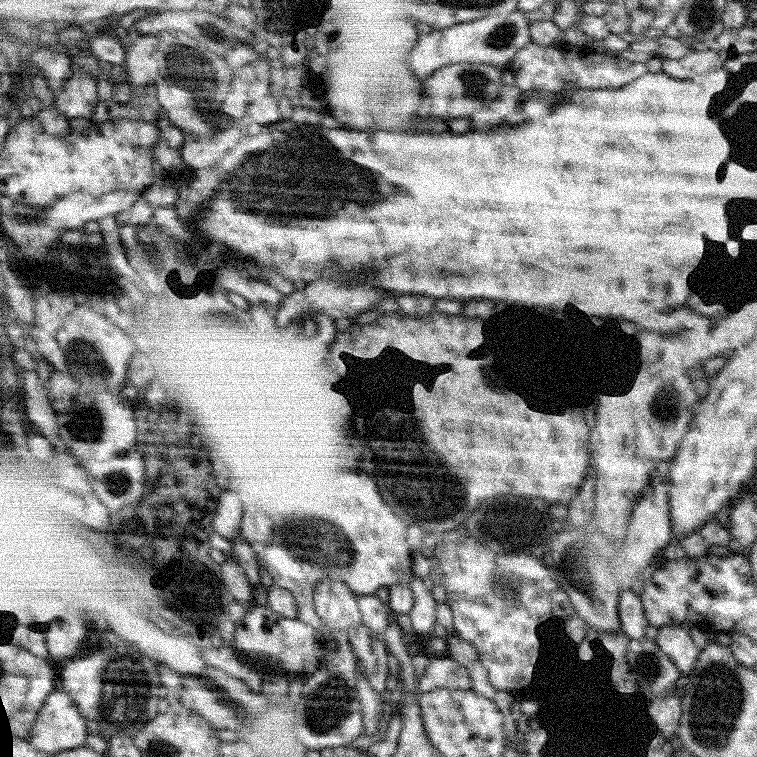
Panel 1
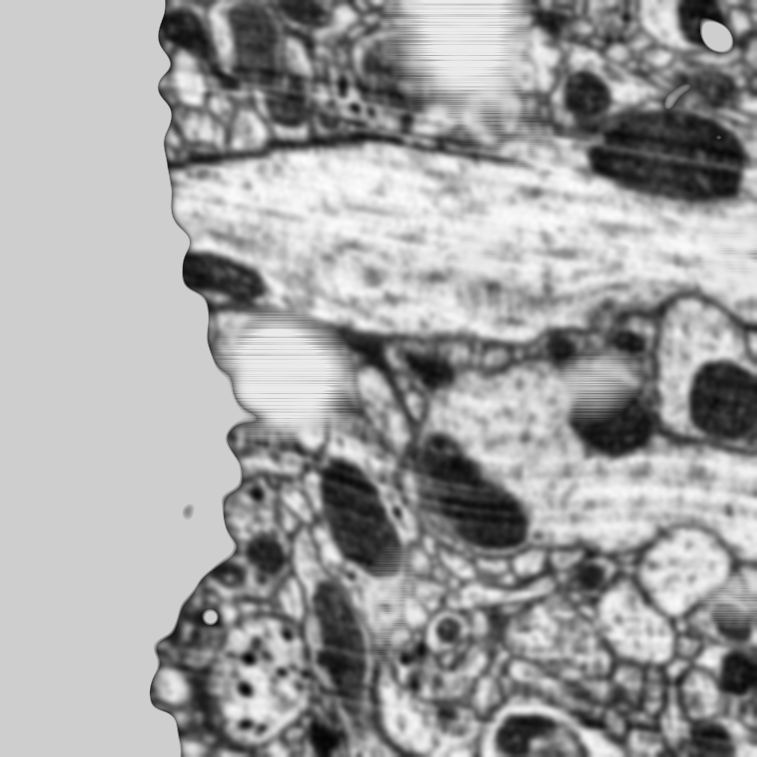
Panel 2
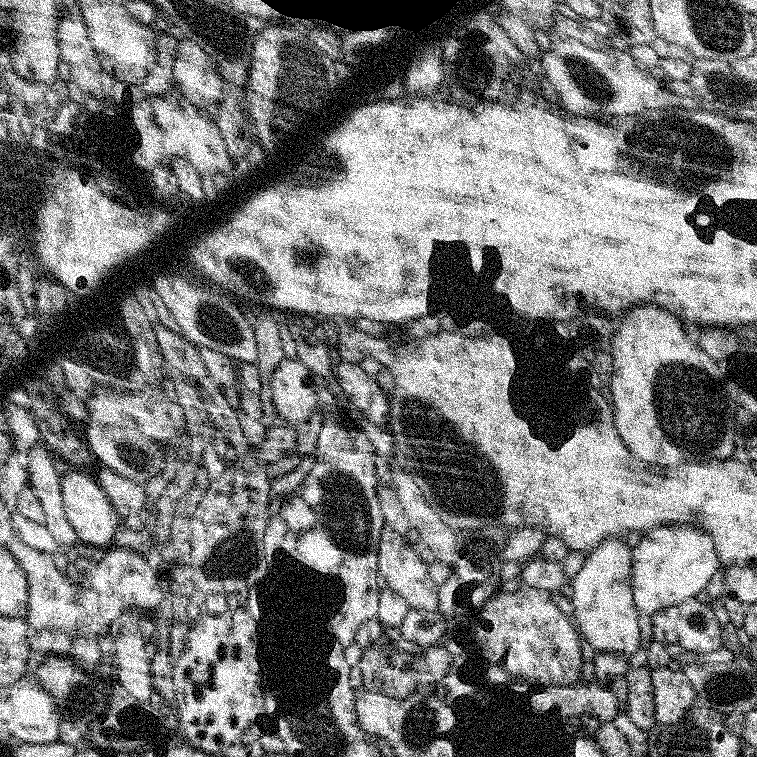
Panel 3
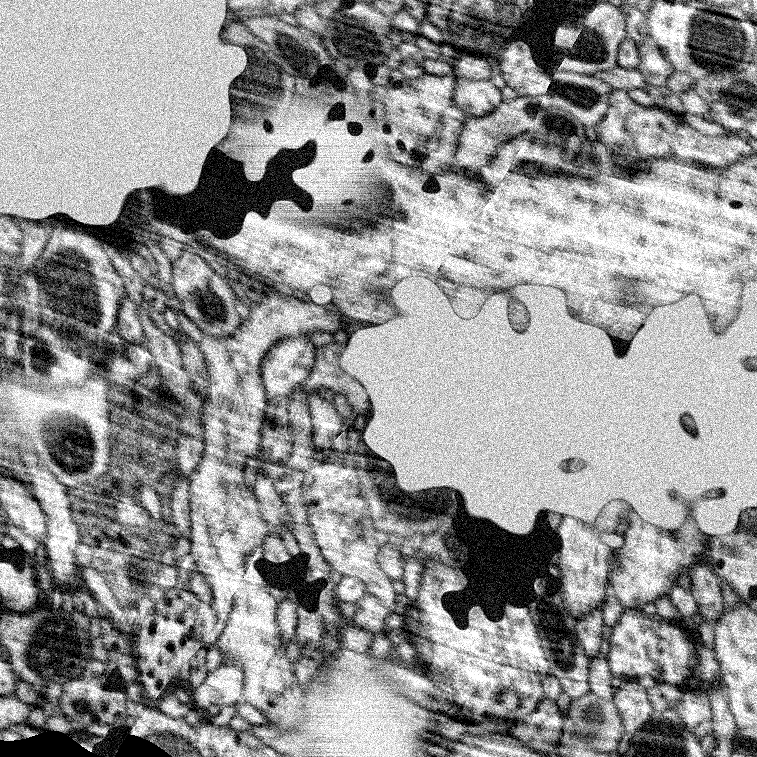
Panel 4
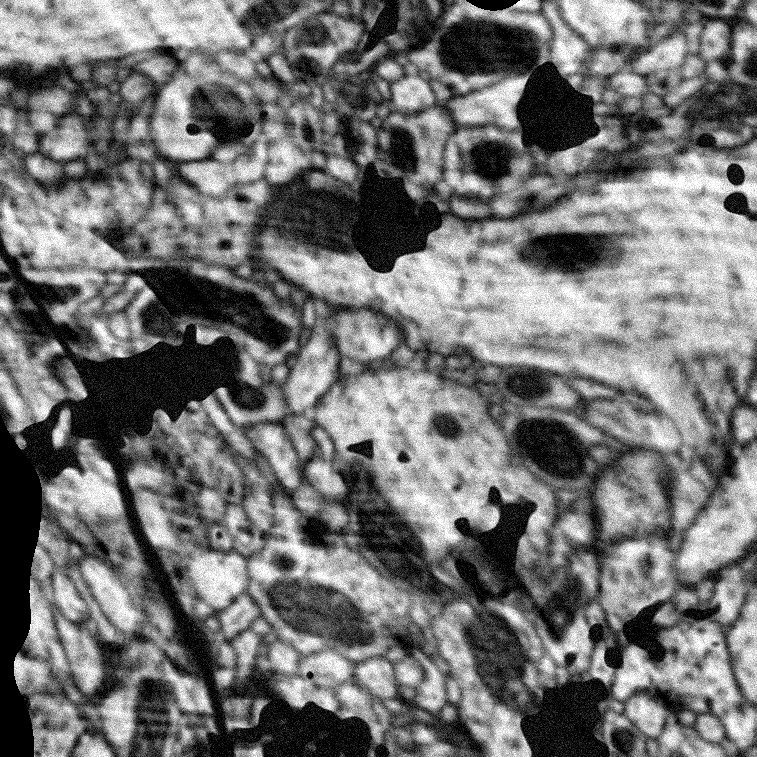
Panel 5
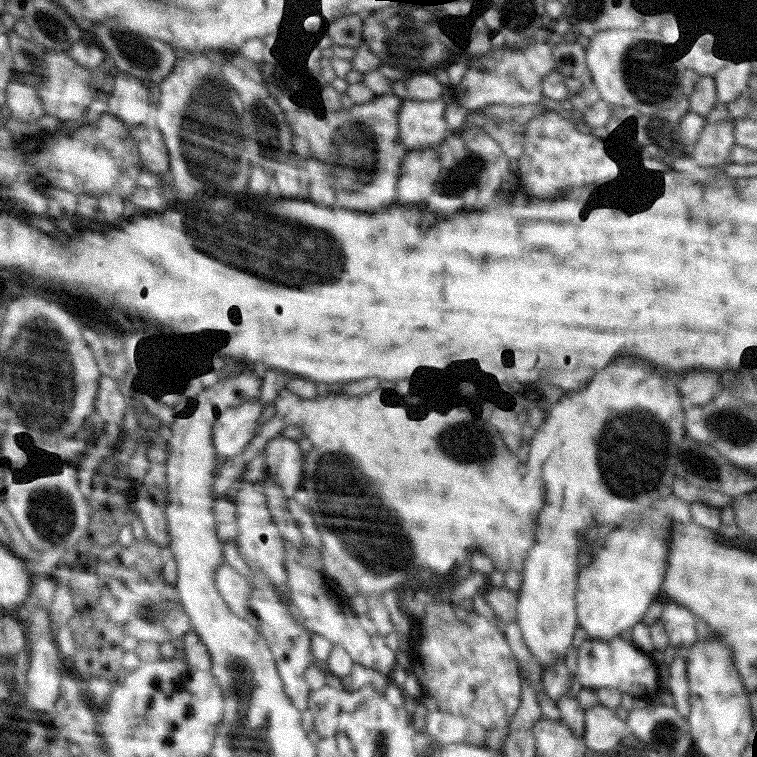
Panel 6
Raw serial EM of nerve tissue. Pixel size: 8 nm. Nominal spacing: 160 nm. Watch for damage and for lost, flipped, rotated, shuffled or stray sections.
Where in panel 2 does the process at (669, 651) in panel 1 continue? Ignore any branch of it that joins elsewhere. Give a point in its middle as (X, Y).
(703, 698)

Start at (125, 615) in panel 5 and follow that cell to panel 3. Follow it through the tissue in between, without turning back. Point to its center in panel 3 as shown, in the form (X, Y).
(90, 512)

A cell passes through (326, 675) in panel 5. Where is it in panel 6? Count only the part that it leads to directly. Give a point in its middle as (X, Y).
(234, 589)

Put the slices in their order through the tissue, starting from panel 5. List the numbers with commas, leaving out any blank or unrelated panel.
5, 1, 4, 6, 3, 2

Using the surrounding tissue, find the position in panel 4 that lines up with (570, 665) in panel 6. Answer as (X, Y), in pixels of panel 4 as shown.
(602, 649)

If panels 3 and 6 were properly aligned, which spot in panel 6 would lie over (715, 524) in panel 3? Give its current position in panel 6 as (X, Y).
(644, 564)

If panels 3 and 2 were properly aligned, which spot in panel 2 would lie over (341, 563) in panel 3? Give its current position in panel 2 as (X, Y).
(365, 574)

